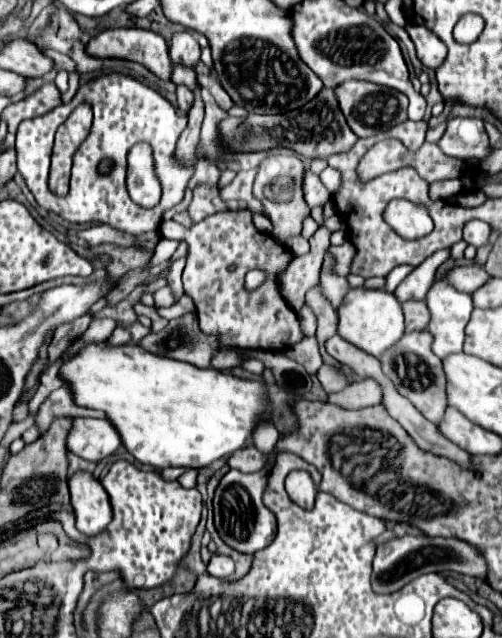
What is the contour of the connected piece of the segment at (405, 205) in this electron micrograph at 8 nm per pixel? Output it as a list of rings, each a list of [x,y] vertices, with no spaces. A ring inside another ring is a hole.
[[[392,200],[384,212],[384,220],[406,240],[422,238],[434,228],[428,208],[408,200]]]

